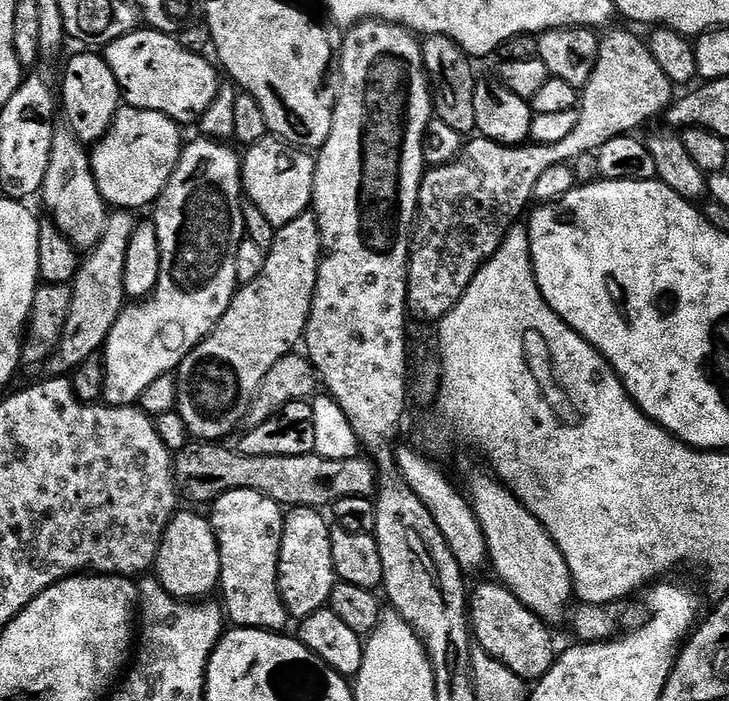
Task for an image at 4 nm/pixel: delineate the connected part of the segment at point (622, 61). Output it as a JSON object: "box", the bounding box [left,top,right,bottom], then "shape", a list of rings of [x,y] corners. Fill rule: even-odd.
{"box":[563,27,674,162],"shape":[[[613,27],[600,36],[598,62],[590,82],[578,96],[578,126],[565,138],[563,159],[573,162],[587,152],[597,153],[611,139],[635,133],[639,124],[667,113],[673,103],[674,85],[650,54],[647,43],[624,28]]]}

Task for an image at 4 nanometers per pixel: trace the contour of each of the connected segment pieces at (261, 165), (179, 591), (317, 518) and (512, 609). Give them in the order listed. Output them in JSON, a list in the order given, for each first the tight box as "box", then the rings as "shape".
[{"box":[240,135,316,229],"shape":[[[274,135],[263,136],[258,142],[247,145],[240,165],[242,192],[252,199],[252,204],[272,223],[273,229],[286,222],[294,222],[298,214],[312,208],[312,191],[316,173],[316,156],[311,151],[296,148]]]},{"box":[154,511,220,601],"shape":[[[177,511],[166,526],[156,555],[154,575],[166,591],[179,600],[199,601],[217,591],[220,582],[220,547],[207,515]]]},{"box":[278,508,338,621],"shape":[[[294,508],[284,518],[278,558],[278,590],[289,617],[297,621],[305,620],[320,608],[328,607],[330,590],[334,590],[338,582],[334,554],[330,551],[332,528],[329,517],[324,515],[319,508]]]},{"box":[470,582,558,682],"shape":[[[499,582],[480,584],[470,592],[470,631],[479,651],[502,662],[525,682],[541,680],[552,668],[558,648],[552,645],[553,629]]]}]

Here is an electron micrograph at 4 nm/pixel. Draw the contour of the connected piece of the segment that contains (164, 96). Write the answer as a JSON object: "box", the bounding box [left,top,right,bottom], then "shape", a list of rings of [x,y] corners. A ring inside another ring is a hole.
{"box":[102,26,222,126],"shape":[[[144,26],[107,44],[102,55],[110,70],[114,70],[127,107],[161,112],[181,126],[195,125],[210,102],[214,102],[222,76],[211,59],[183,48],[176,39],[175,35]]]}

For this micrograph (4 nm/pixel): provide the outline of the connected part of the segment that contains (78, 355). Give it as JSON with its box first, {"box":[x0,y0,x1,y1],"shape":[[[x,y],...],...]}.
{"box":[46,210,138,374],"shape":[[[116,210],[109,215],[102,238],[83,257],[76,271],[76,279],[71,281],[72,301],[70,318],[66,318],[66,330],[62,330],[60,344],[47,361],[46,368],[52,374],[70,374],[86,358],[97,355],[108,341],[110,330],[120,313],[126,307],[124,295],[124,271],[126,270],[126,246],[138,223],[137,217],[128,210]]]}

